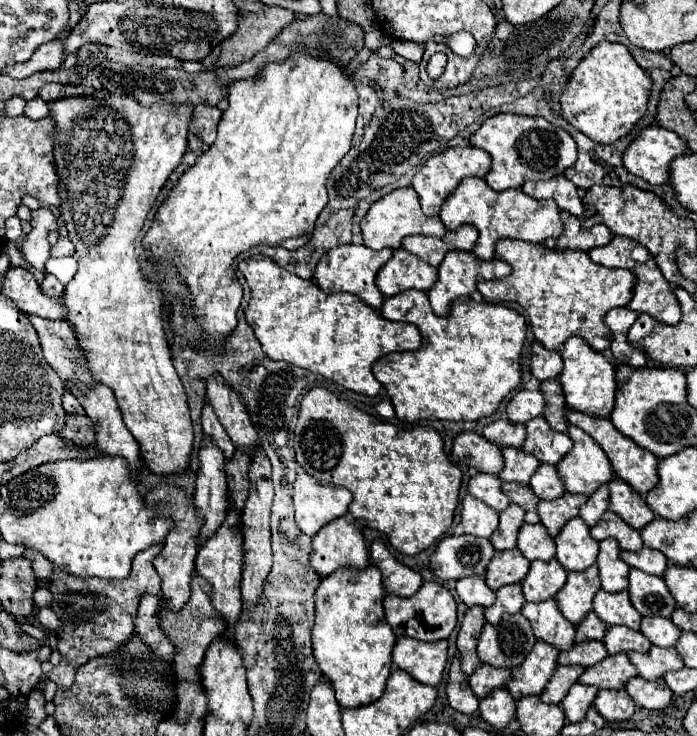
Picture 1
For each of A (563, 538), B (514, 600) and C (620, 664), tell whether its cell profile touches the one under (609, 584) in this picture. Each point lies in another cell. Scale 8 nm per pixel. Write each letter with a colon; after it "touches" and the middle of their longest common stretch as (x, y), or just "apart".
A: touches (598, 551)
B: apart
C: apart

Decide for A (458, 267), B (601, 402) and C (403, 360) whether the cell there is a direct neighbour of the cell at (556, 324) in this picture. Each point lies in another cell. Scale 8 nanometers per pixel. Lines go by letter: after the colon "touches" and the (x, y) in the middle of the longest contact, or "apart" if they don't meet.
A: touches (486, 279)
B: touches (584, 342)
C: touches (492, 302)

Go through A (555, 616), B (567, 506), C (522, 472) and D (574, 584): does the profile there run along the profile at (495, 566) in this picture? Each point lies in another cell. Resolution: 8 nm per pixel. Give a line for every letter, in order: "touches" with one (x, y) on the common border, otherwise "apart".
A: apart
B: apart
C: apart
D: apart

